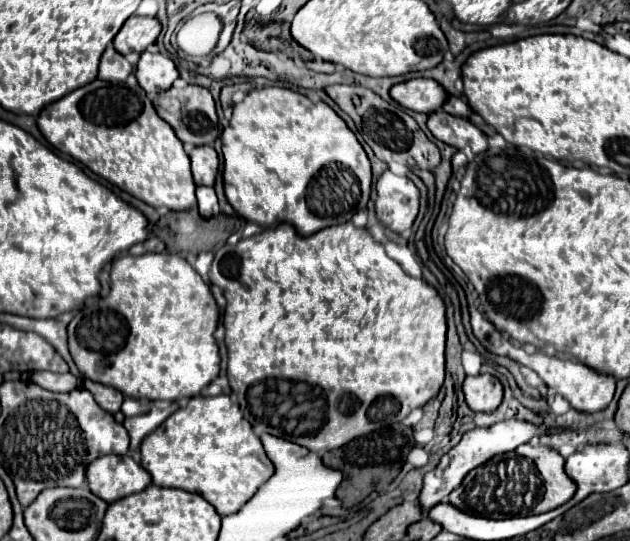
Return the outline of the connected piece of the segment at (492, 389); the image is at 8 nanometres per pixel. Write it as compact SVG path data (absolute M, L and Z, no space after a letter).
M491 374L467 376L463 382L467 406L475 412L493 412L503 402L503 386Z

